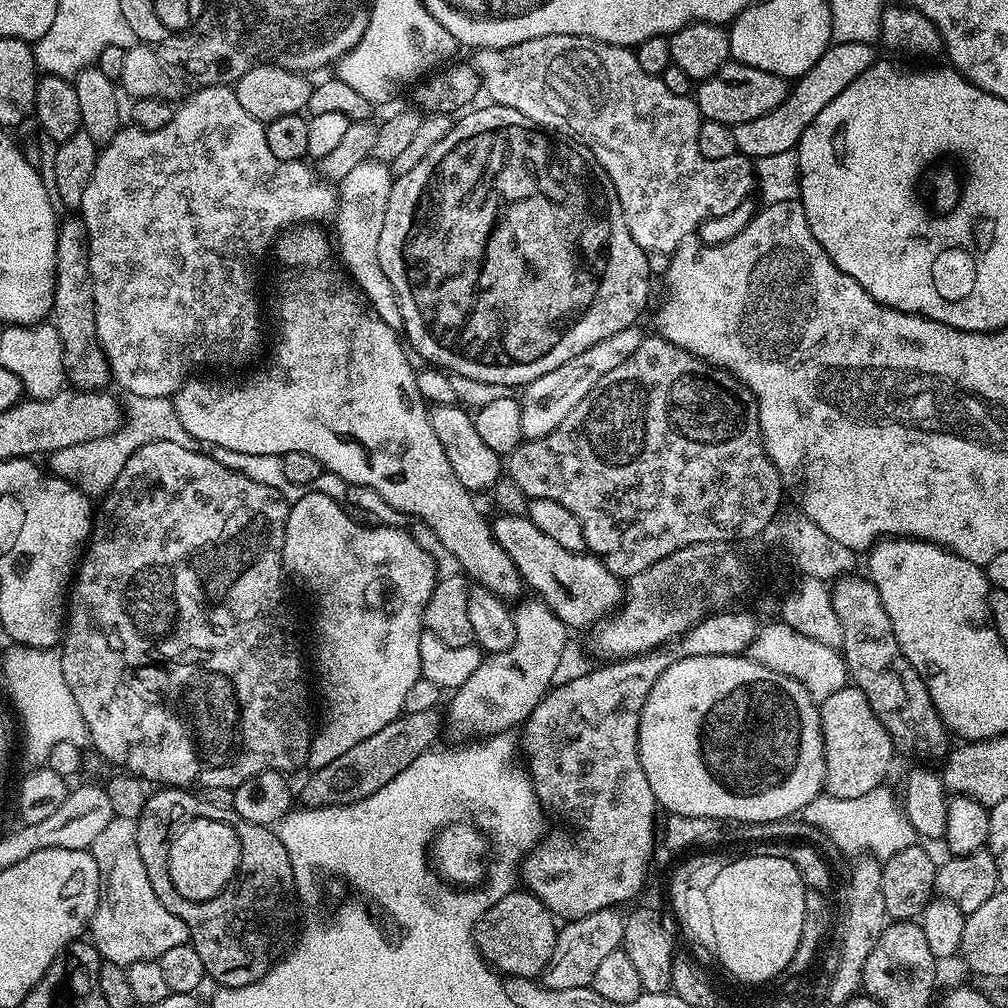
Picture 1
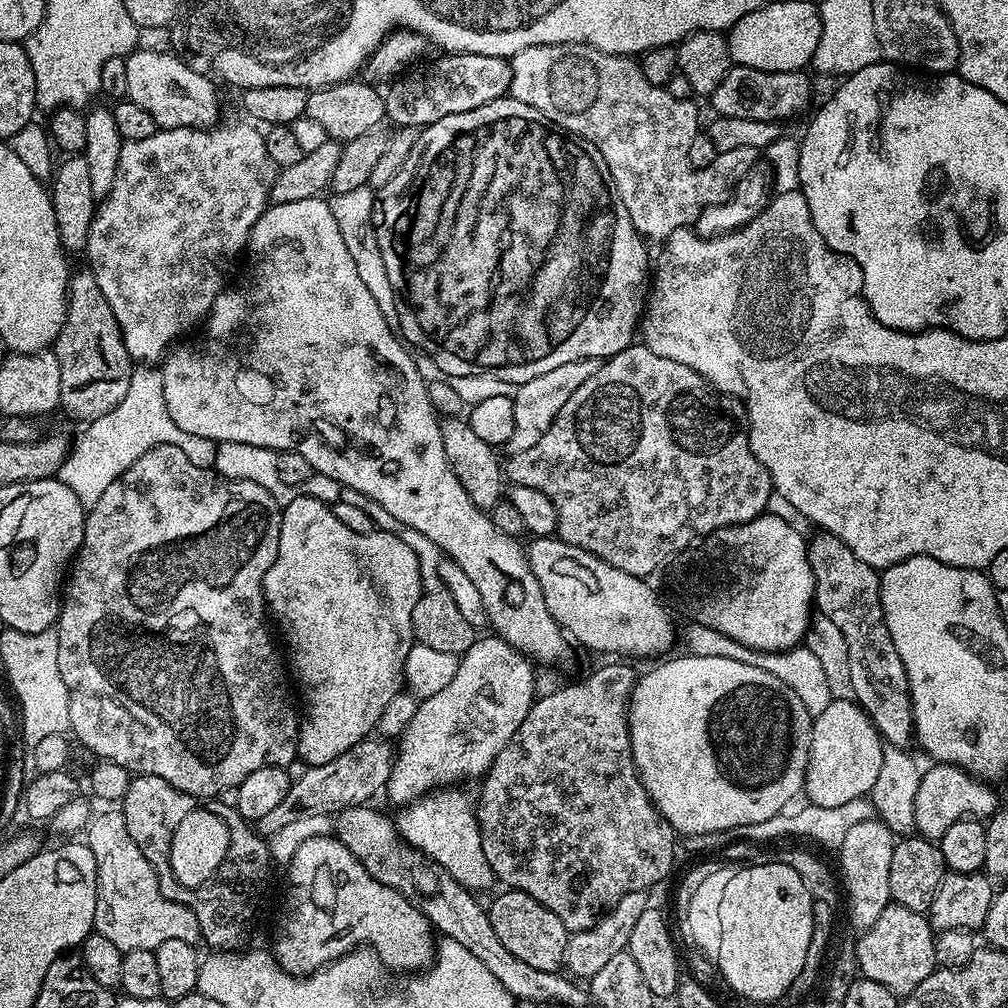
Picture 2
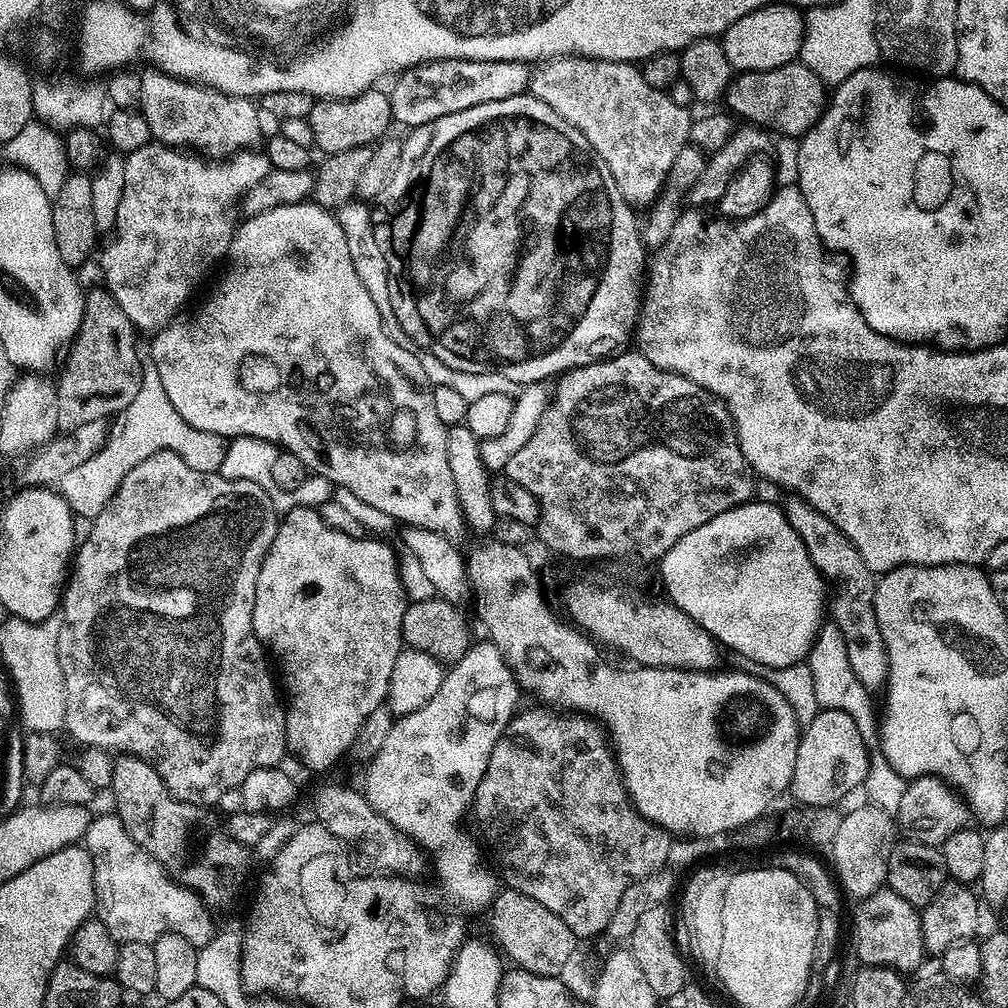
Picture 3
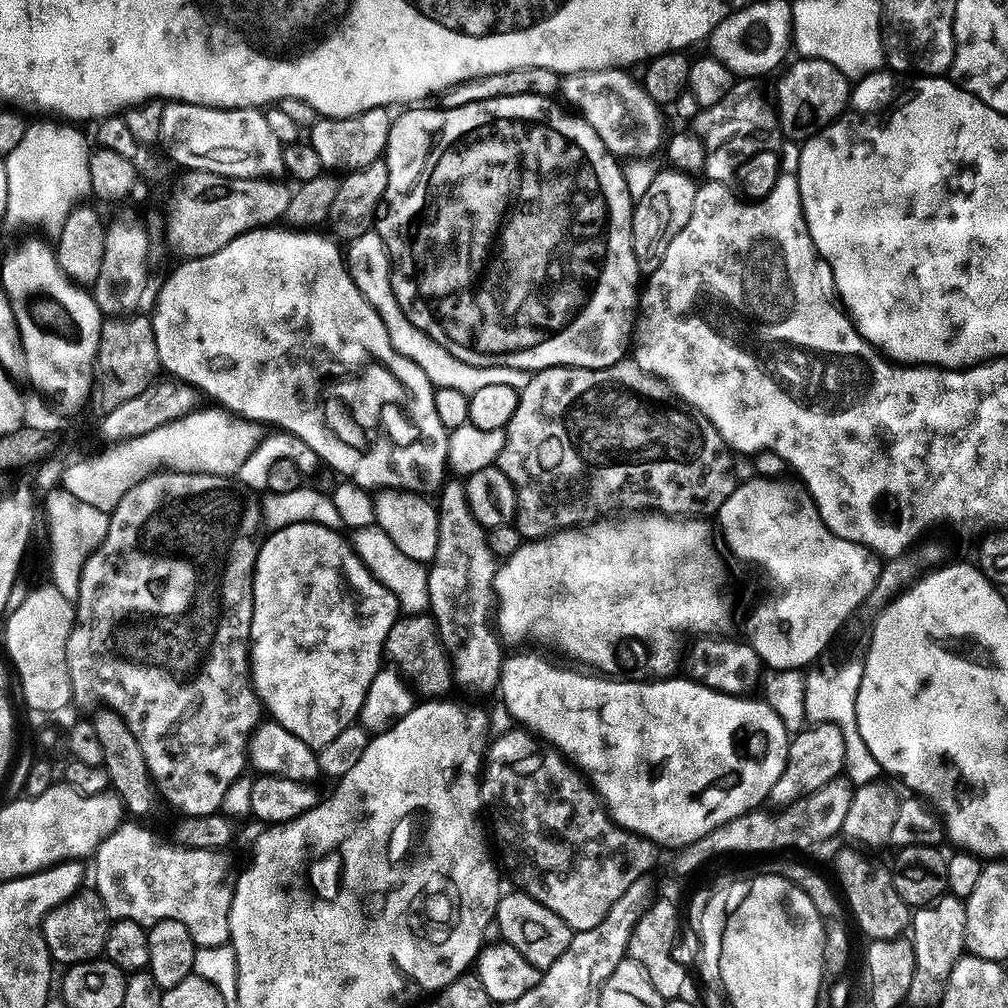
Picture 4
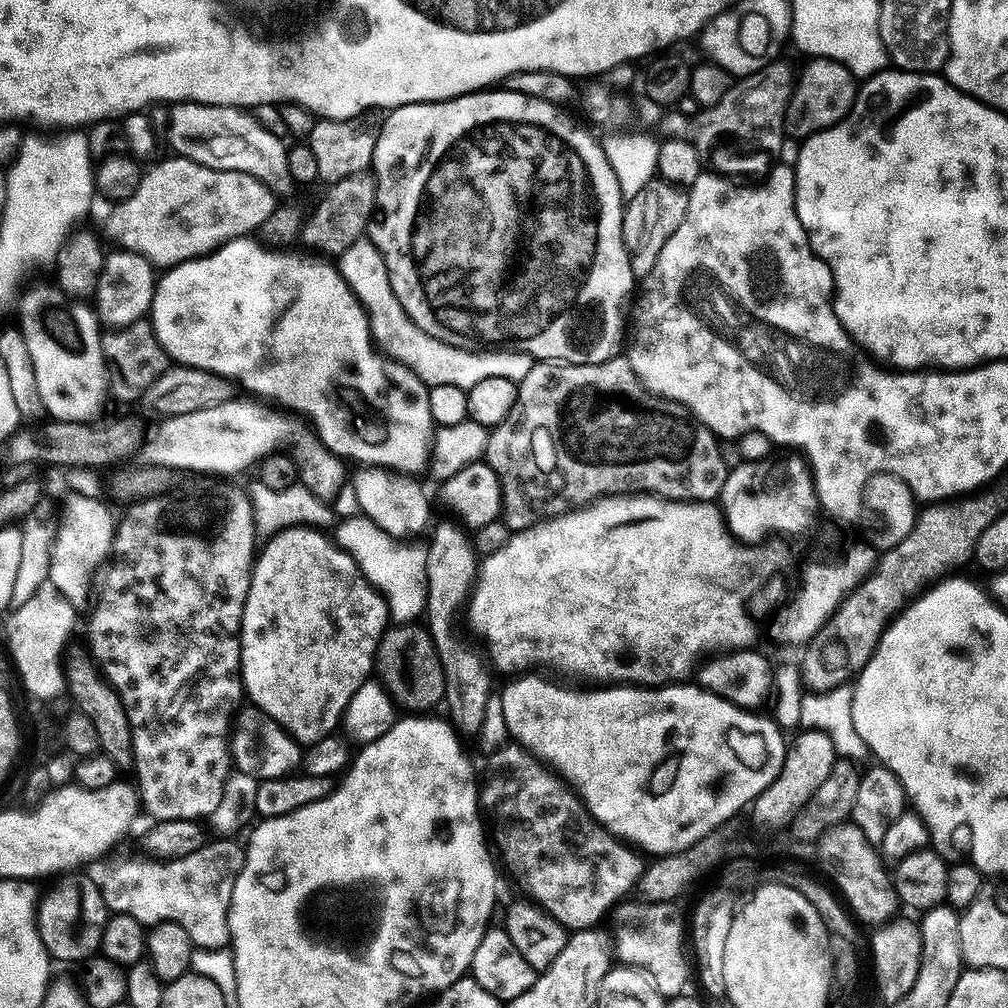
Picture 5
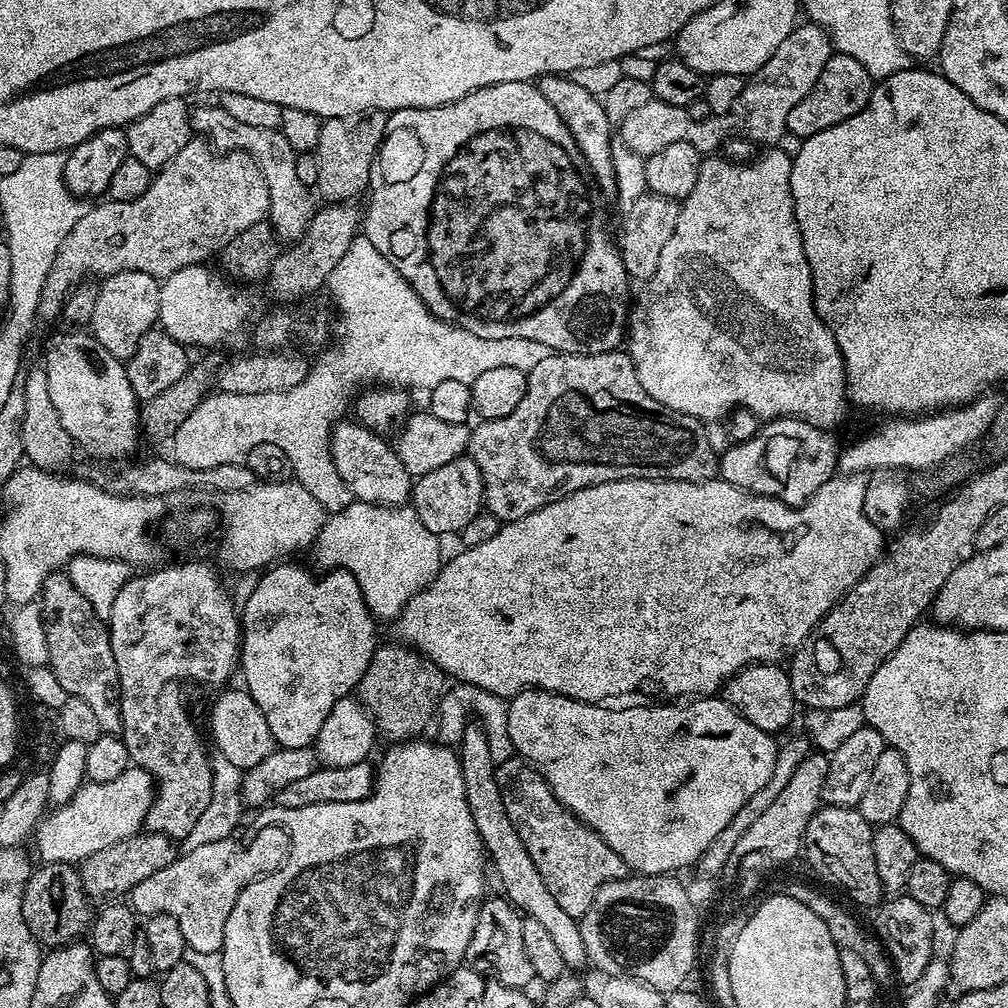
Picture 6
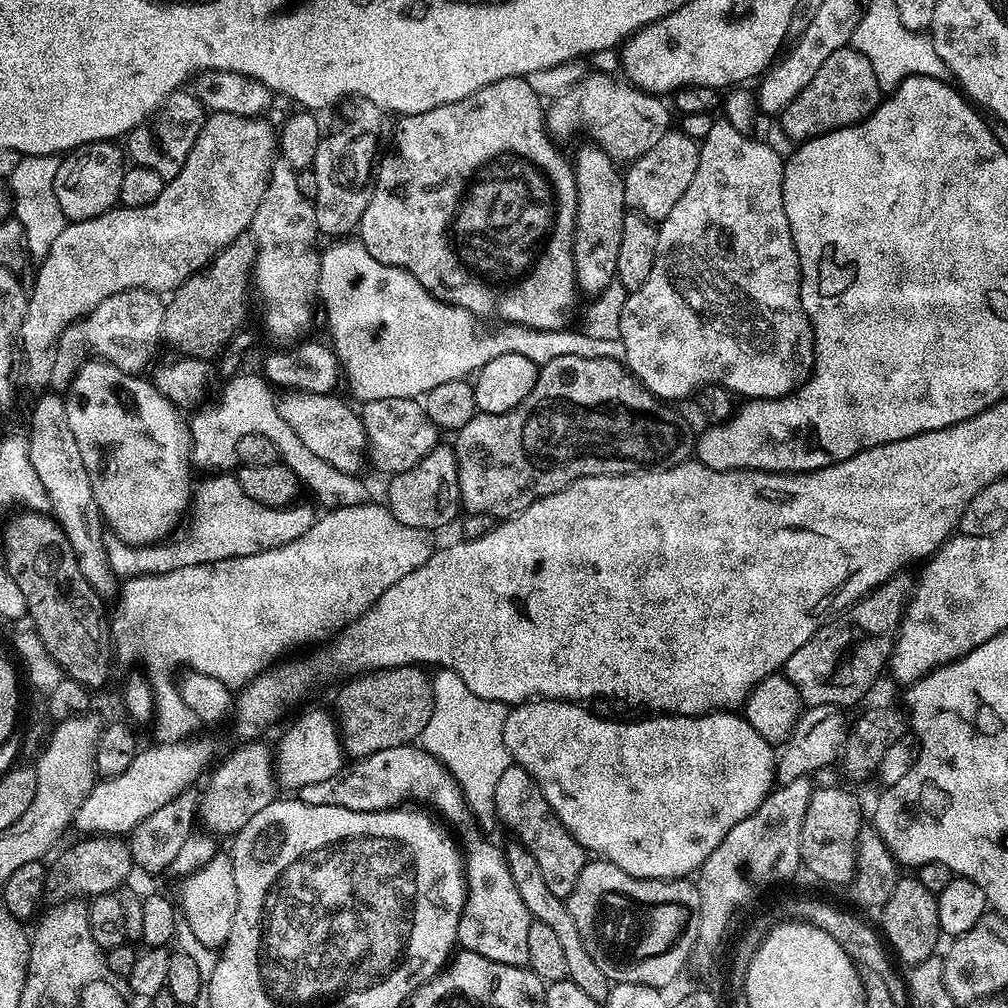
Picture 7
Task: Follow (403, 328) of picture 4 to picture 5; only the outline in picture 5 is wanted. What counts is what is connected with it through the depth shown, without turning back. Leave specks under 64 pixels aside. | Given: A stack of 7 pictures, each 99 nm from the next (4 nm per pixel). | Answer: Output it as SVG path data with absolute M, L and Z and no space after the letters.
M361 238L354 241L345 252L340 253L338 267L342 278L368 315L368 327L372 329L372 339L378 345L379 351L398 363L405 364L422 383L429 386L449 384L467 390L485 378L510 378L518 382L526 378L526 374L530 374L534 361L526 352L469 350L426 334L426 330L419 328L406 314L406 310L402 310L402 302L398 302L390 286L386 262L371 240Z

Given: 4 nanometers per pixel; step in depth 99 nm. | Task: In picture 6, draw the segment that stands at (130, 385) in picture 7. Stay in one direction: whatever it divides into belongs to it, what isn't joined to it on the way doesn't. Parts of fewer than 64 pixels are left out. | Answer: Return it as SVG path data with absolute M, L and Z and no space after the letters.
M66 330L70 332L56 332L48 340L48 345L44 348L44 361L42 367L46 374L46 382L50 382L50 399L54 402L54 406L58 410L58 418L62 418L62 426L66 426L66 434L70 434L73 445L85 448L86 451L100 462L120 462L128 456L136 448L136 443L142 440L142 412L138 407L138 401L134 390L130 386L130 378L128 377L128 369L121 361L114 358L114 354L110 354L110 350L106 350L106 346L102 346L92 337L91 331L84 330Z

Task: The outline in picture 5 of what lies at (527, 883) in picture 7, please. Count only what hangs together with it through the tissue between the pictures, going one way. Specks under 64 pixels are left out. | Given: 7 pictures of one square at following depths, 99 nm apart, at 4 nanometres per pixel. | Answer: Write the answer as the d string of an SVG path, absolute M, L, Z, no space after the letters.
M459 523L440 524L433 527L432 541L426 544L426 582L428 583L428 607L426 609L426 627L432 633L438 658L444 667L444 699L448 704L447 719L461 737L479 737L488 699L493 696L492 680L485 661L460 637L456 629L456 615L461 615L462 605L467 601L472 585L476 583L478 571L478 553L472 547L469 533Z

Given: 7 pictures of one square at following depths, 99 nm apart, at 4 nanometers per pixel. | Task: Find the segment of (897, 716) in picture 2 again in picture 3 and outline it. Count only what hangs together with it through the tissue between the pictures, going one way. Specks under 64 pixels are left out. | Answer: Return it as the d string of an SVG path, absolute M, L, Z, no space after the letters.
M795 494L787 495L782 502L784 513L787 516L787 521L790 522L795 532L802 538L803 544L806 546L807 553L810 554L810 560L821 572L821 575L827 579L834 579L840 582L840 590L837 592L833 602L830 602L830 616L832 622L842 631L842 636L846 638L846 650L849 655L850 666L854 669L854 674L864 688L875 690L876 687L883 687L888 676L888 655L885 652L885 643L882 642L881 631L878 630L877 612L874 610L873 600L876 593L876 576L866 566L865 560L859 554L857 548L843 534L842 530L826 518L821 511L806 502L800 496Z

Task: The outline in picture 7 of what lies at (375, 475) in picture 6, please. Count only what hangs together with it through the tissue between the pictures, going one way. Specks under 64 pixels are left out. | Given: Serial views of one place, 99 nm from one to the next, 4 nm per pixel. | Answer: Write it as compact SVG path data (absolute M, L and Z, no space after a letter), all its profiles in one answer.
M289 391L287 393L288 396L279 401L280 405L280 415L284 416L286 418L286 422L288 423L288 427L292 428L294 430L294 434L298 434L298 438L302 441L303 444L305 444L309 450L311 450L314 455L316 456L316 459L321 460L322 462L326 462L330 466L334 466L334 470L338 470L339 472L345 472L350 477L355 477L357 475L356 472L359 470L360 467L364 464L364 452L366 456L366 449L369 447L370 441L368 438L368 431L364 428L364 422L361 416L361 413L359 411L356 412L354 409L351 408L350 405L347 404L344 400L339 400L338 397L336 397L336 394L329 394L326 396L323 396L322 394L314 394L313 392L293 392Z

